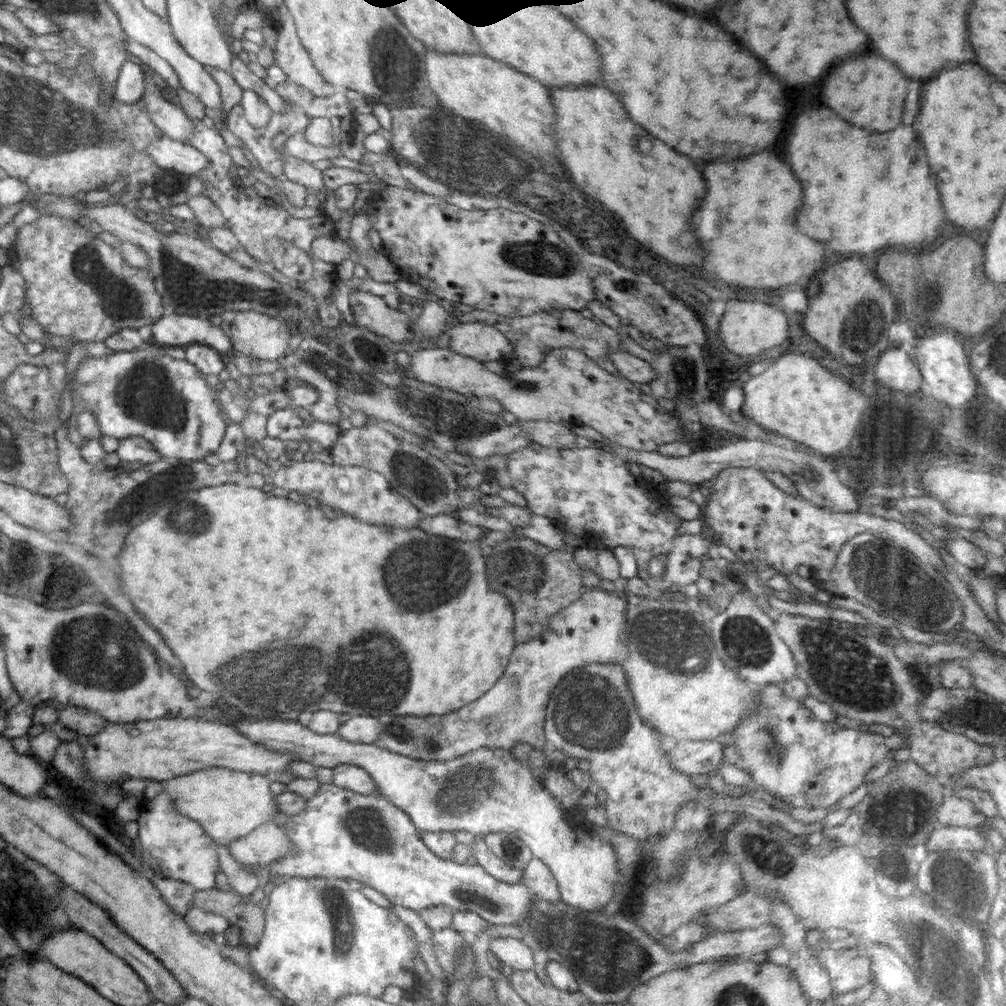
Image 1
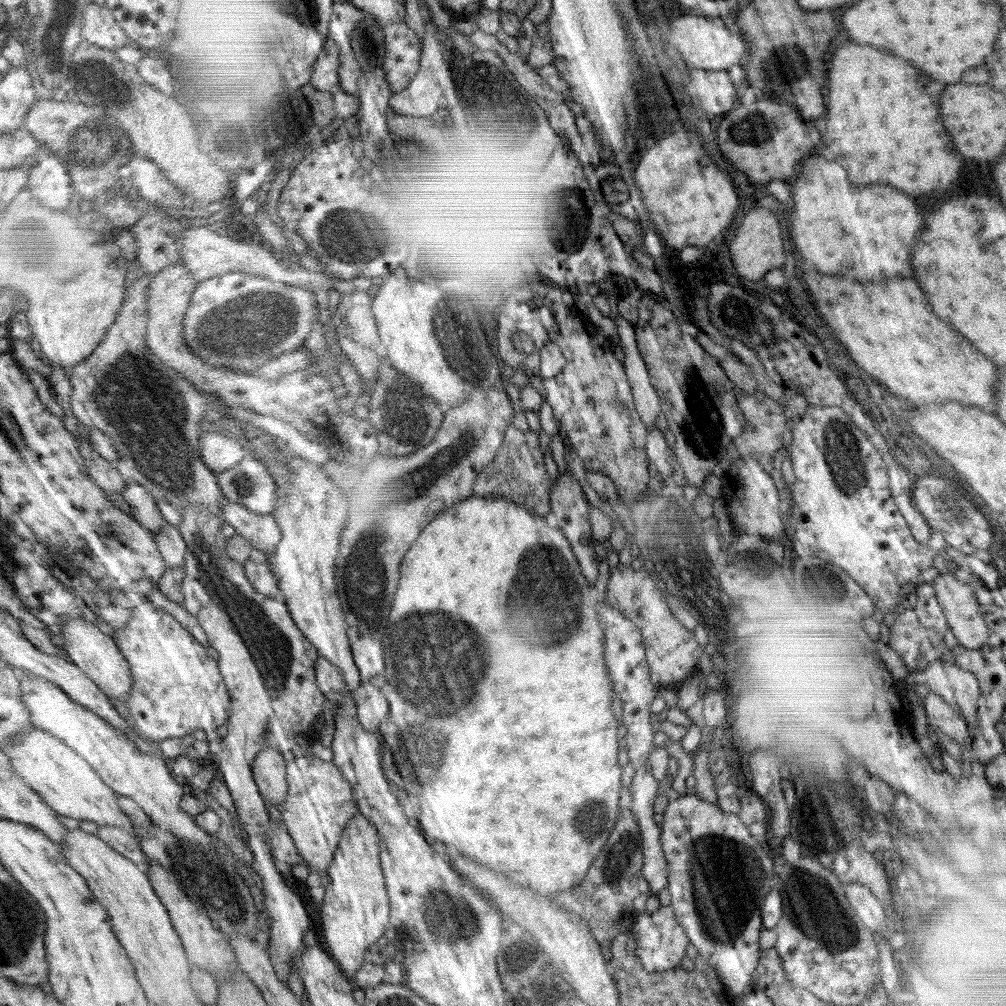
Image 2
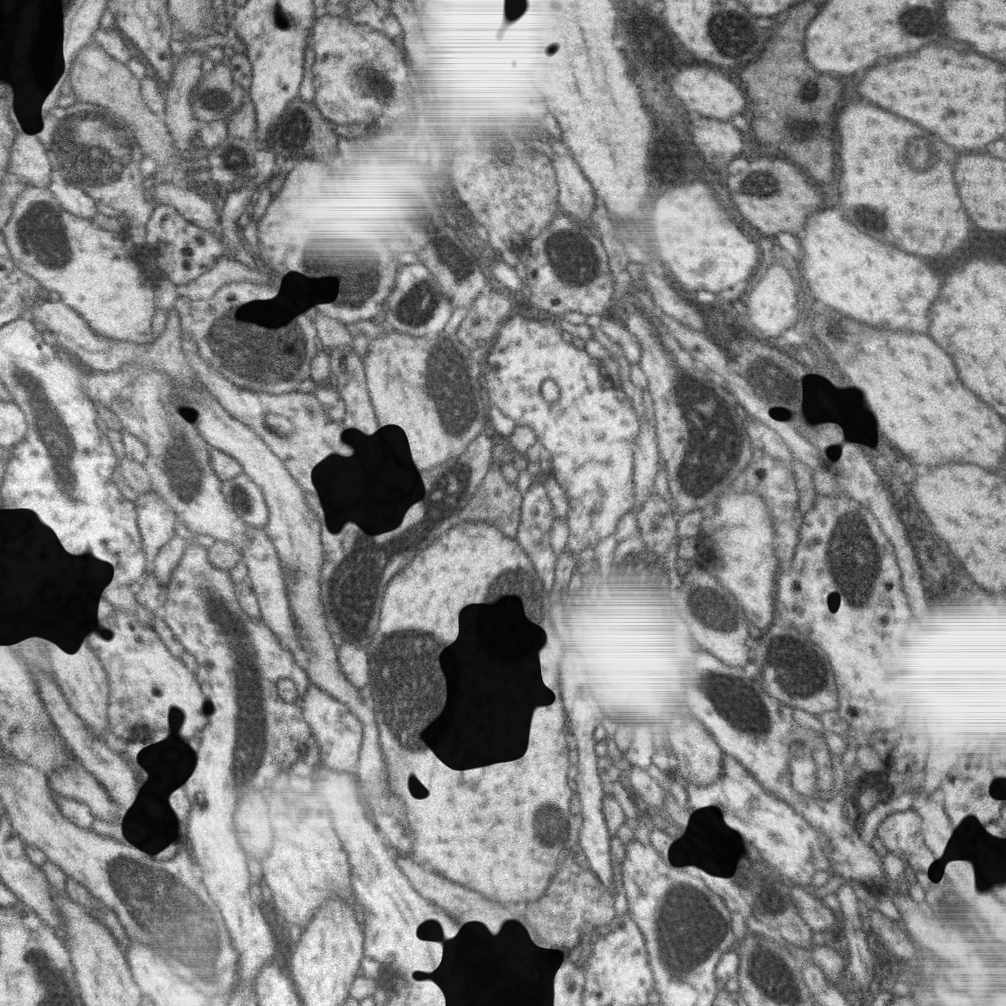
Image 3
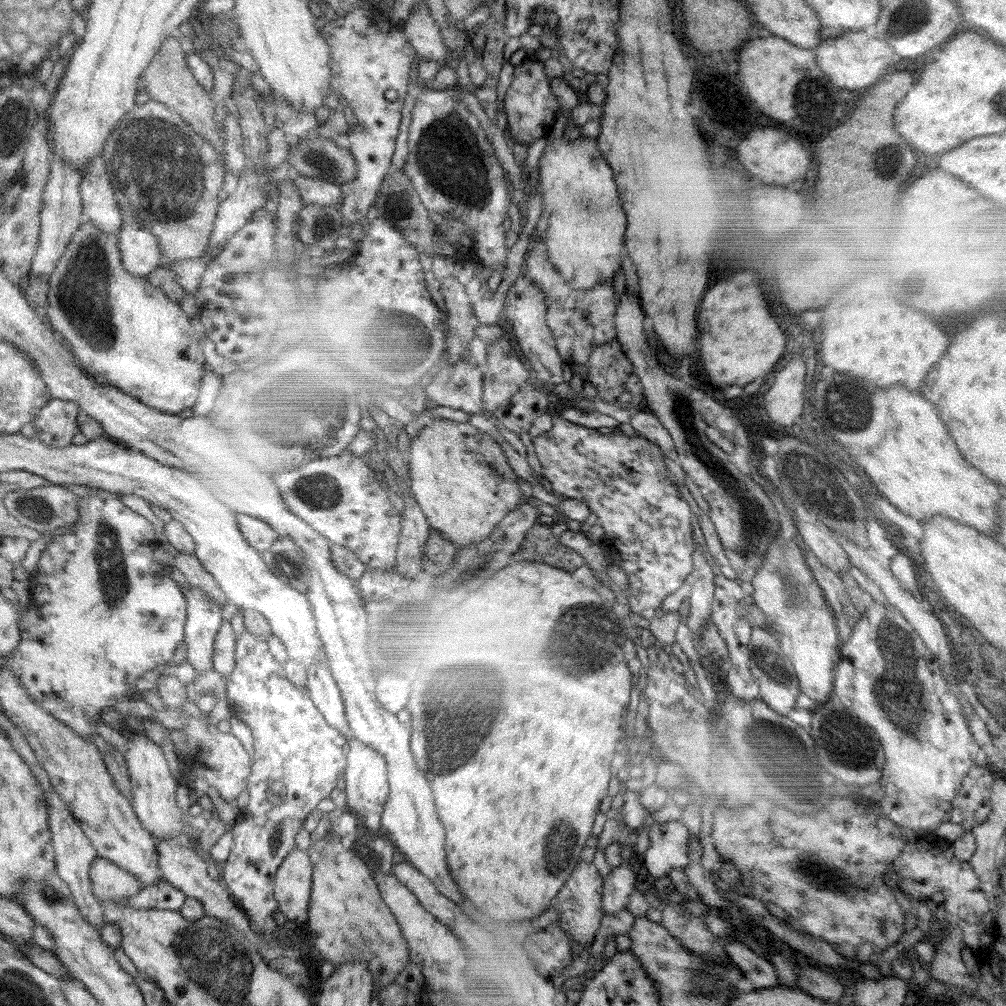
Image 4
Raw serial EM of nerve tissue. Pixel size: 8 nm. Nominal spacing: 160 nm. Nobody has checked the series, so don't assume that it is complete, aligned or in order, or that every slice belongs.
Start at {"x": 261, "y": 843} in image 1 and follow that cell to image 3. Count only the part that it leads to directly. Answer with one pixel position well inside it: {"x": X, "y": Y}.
{"x": 254, "y": 825}

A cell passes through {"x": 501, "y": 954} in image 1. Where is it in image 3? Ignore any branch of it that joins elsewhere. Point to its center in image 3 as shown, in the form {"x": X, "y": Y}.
{"x": 158, "y": 520}

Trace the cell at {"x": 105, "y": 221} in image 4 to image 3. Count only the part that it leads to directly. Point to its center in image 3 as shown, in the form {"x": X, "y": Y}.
{"x": 31, "y": 162}

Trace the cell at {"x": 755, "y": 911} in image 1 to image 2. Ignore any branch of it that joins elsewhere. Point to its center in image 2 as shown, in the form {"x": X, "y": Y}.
{"x": 302, "y": 396}

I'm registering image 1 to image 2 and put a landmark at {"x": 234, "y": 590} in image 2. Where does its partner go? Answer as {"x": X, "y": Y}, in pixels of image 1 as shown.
{"x": 416, "y": 861}

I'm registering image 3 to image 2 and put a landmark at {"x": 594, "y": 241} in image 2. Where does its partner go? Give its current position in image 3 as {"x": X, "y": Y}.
{"x": 601, "y": 280}

